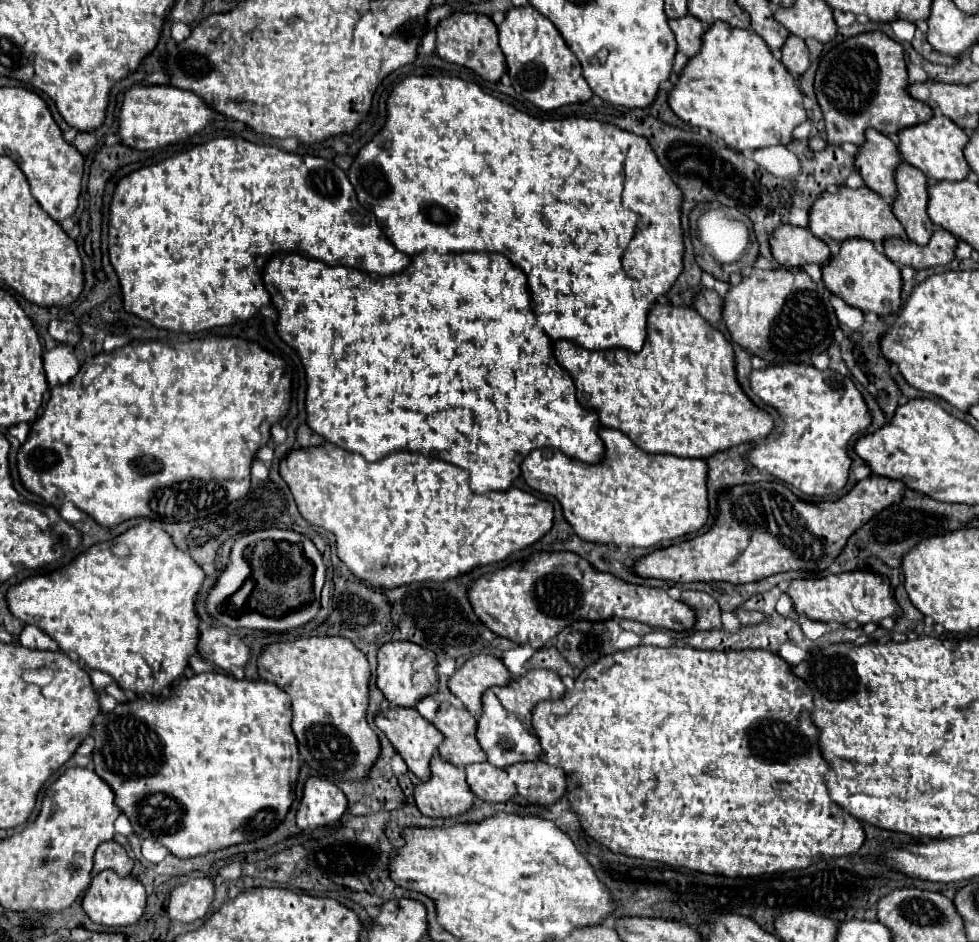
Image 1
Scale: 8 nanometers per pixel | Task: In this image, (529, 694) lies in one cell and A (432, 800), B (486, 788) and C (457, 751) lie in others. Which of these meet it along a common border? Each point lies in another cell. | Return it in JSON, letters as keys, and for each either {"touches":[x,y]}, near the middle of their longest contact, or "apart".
{"A":"apart","B":{"touches":[494,765]},"C":{"touches":[477,740]}}

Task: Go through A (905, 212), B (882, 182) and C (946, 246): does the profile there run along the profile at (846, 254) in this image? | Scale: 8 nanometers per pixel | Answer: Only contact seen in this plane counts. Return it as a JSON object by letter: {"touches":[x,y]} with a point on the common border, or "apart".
{"A":"apart","B":"apart","C":{"touches":[888,257]}}

